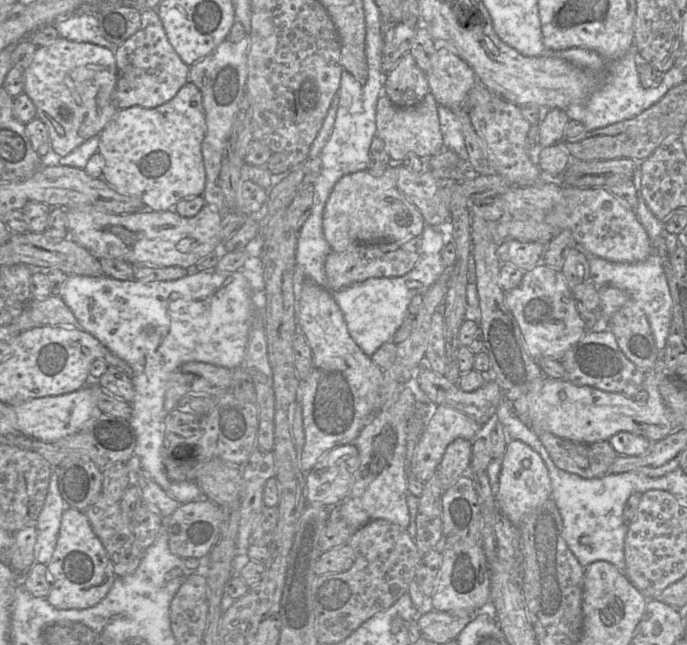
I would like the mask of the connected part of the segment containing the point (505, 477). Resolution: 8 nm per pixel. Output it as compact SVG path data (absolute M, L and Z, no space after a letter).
M513 440L506 445L502 457L498 491L495 494L497 506L512 525L519 528L526 514L552 497L551 481L548 469L540 457L529 445Z

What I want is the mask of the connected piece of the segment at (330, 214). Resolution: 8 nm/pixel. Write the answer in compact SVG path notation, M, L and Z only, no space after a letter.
M391 162L380 176L362 170L341 177L323 211L323 233L331 249L342 252L357 244L400 242L421 236L426 223L419 209L397 187L397 169Z

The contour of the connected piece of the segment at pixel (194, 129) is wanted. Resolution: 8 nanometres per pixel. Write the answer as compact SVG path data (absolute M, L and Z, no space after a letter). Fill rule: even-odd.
M190 81L170 101L160 106L132 106L118 110L99 134L98 152L104 158L102 178L117 192L139 198L147 210L168 210L182 199L203 194L206 172L201 148L205 134L206 121L201 92Z

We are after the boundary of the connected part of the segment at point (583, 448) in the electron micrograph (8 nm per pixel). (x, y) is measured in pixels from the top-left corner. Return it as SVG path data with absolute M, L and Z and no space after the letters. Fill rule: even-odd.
M540 428L532 429L559 469L585 479L599 478L608 474L618 456L609 441L578 443Z

